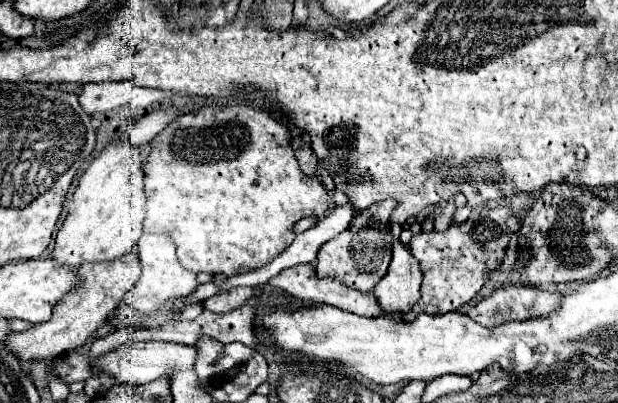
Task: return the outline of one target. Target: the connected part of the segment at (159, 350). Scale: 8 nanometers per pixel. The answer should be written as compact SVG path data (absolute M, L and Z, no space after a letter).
M148 341L148 343L126 343L112 353L96 359L92 367L104 373L114 375L116 379L132 385L144 385L158 377L168 377L176 371L188 371L196 363L196 347L180 345L180 343L162 343L162 341Z

